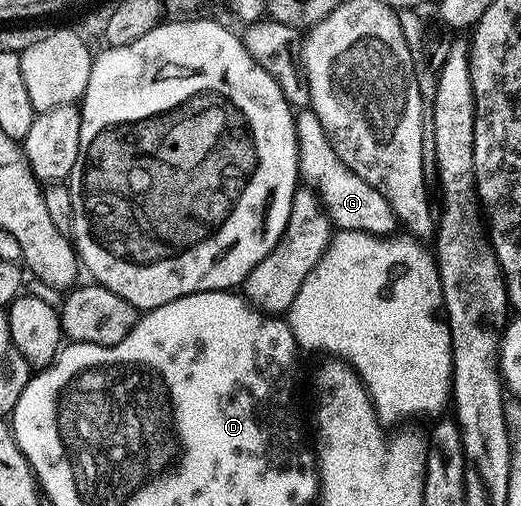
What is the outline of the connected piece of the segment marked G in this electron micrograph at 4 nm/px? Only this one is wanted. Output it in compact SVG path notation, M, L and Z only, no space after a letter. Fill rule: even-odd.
M310 107L301 108L297 113L300 114L295 114L294 120L300 168L298 177L311 192L319 197L320 204L324 206L324 212L328 214L329 222L340 231L349 229L377 235L395 234L398 220L390 203L376 187L366 183L361 176L346 167L346 163L342 163L326 135L326 127L322 127L322 119L318 119L318 115Z

